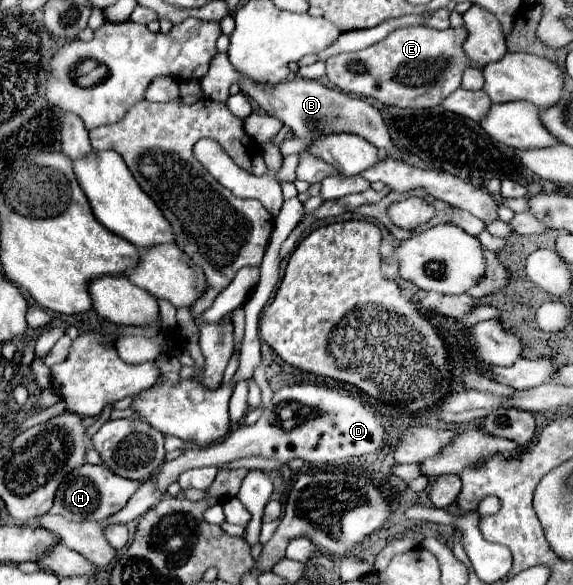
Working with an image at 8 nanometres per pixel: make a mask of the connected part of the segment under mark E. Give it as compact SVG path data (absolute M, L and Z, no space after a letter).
M408 26L394 30L384 40L368 46L360 52L338 54L326 60L328 80L344 92L376 98L386 106L398 108L432 108L450 96L462 78L462 70L468 68L468 60L462 52L466 38L464 28L434 30L428 26Z

